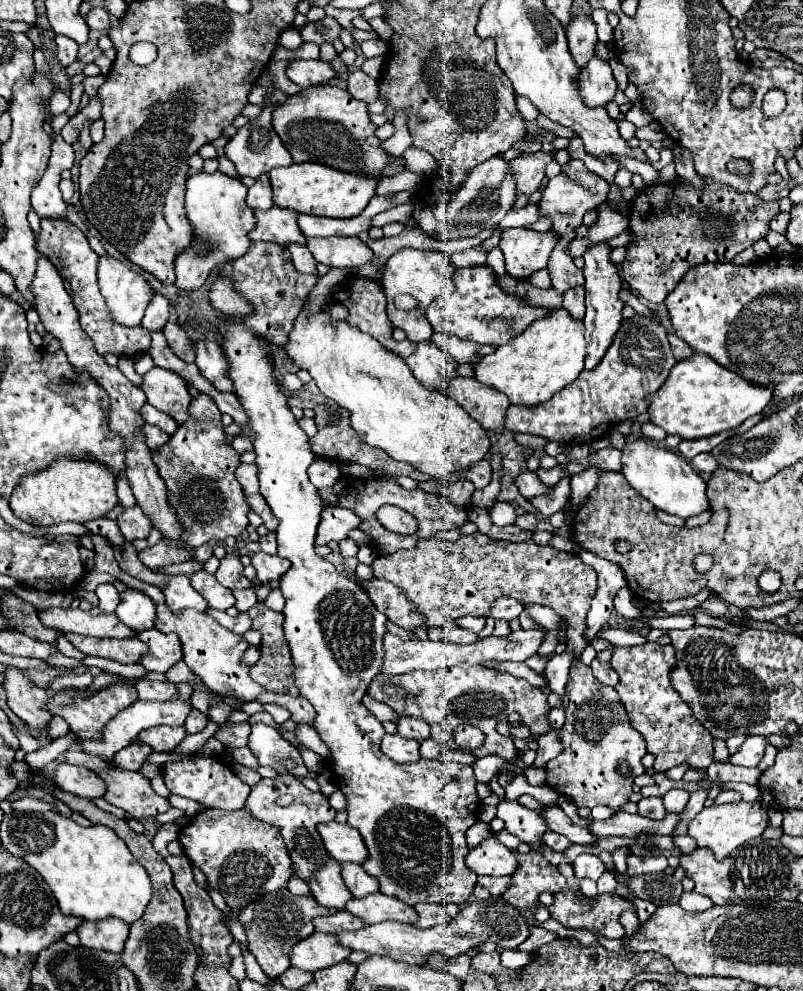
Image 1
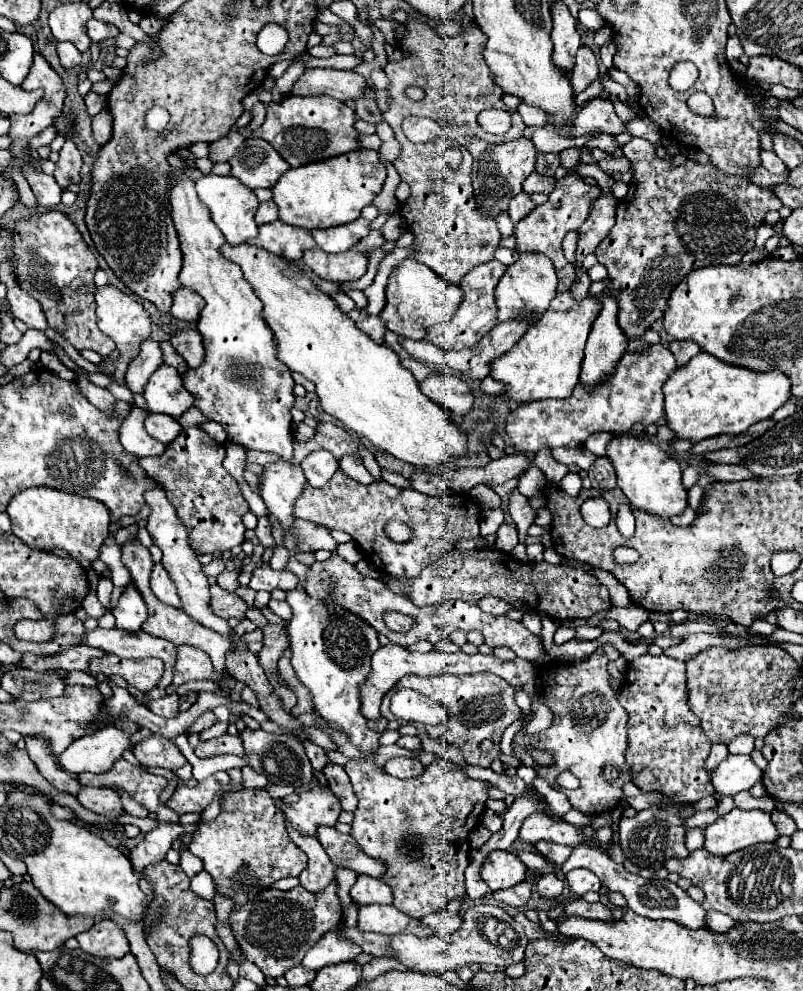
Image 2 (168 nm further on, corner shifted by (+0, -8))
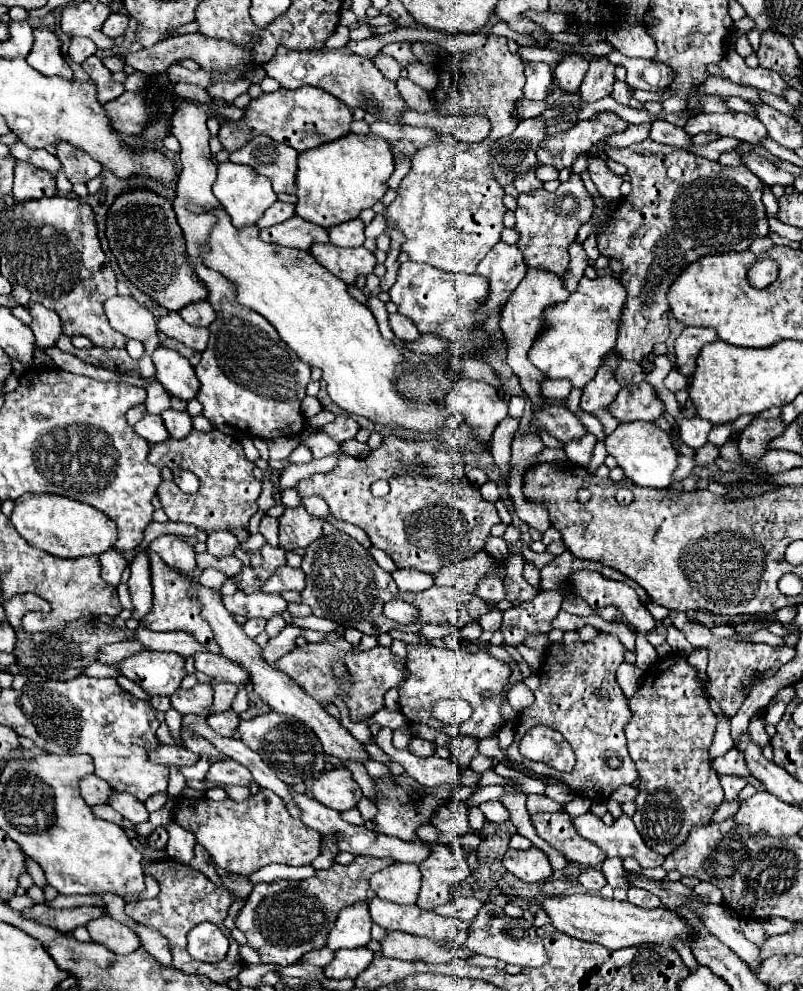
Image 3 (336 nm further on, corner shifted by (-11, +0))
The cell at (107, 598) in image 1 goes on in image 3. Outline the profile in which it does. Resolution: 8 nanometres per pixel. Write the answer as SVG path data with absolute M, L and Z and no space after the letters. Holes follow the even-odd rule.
M109 549L107 553L103 553L103 555L99 557L99 561L101 561L101 567L103 567L103 569L101 569L103 579L105 579L109 585L117 587L119 581L121 581L121 573L123 573L127 561L125 561L119 553L115 553L113 549Z

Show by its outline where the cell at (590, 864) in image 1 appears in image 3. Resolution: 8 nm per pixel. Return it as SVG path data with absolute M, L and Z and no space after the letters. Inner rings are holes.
M587 867L587 869L583 869L581 873L579 873L579 877L577 877L577 881L589 891L589 893L597 893L607 881L605 881L605 875L603 875L603 871L597 867L597 869L593 869L593 867Z

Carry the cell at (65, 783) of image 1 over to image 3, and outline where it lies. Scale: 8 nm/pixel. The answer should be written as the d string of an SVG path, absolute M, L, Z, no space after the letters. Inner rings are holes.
M111 791L109 795L109 805L121 813L125 819L129 819L131 823L141 823L141 821L147 821L149 813L145 809L145 805L141 801L137 801L137 797L129 795L129 793L117 793L117 791Z

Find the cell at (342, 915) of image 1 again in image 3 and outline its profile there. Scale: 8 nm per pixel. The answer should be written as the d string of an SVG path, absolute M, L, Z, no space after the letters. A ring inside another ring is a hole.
M387 931L381 941L381 951L385 957L401 961L425 961L425 963L447 963L451 959L467 959L473 953L465 949L445 949L439 943L417 937L403 931Z

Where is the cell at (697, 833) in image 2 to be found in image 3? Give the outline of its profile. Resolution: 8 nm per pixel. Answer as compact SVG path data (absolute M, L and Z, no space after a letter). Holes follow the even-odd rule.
M735 799L733 803L729 803L729 801L723 801L723 803L717 807L717 811L713 813L713 821L721 823L721 821L725 821L725 819L733 817L733 815L737 813L737 809L739 809L739 799Z

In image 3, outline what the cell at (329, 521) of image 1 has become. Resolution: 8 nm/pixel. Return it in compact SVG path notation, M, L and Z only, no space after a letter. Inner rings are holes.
M303 505L297 509L285 509L279 517L279 547L285 551L309 547L311 541L323 535L323 523L323 519L309 515Z

